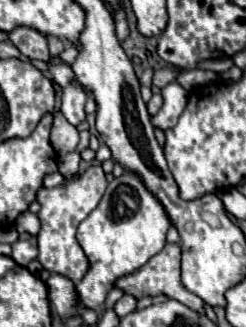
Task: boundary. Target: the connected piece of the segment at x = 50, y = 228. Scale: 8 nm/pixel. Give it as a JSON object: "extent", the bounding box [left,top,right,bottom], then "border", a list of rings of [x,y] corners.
{"extent":[36,165,108,283],"border":[[[90,165],[88,171],[84,171],[80,175],[80,179],[70,181],[62,187],[54,187],[54,189],[42,187],[38,191],[38,197],[36,197],[36,201],[40,203],[38,219],[42,223],[42,229],[38,233],[38,249],[40,249],[38,261],[42,263],[44,269],[48,269],[50,273],[66,275],[76,283],[86,275],[90,265],[88,265],[88,259],[86,259],[82,247],[76,241],[76,227],[100,203],[104,191],[106,191],[106,185],[108,185],[108,181],[102,171],[102,165]]]}

